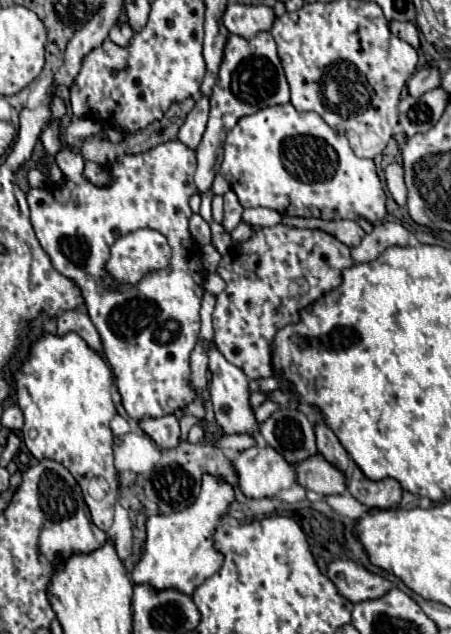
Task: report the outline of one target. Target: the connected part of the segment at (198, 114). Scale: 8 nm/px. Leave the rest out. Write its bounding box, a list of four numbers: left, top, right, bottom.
[178,95,210,149]

